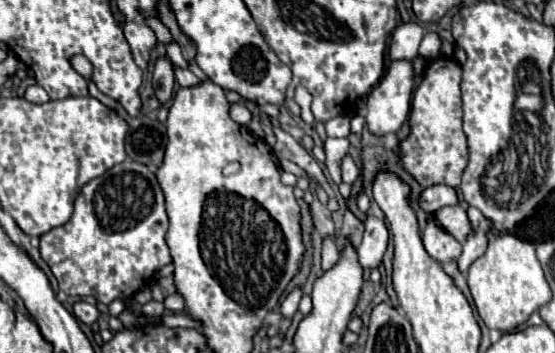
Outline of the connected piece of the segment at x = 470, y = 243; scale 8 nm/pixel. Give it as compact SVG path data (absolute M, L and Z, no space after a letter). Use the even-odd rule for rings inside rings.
M475 207L467 209L467 217L469 217L469 223L473 227L473 233L465 239L465 243L463 243L463 255L457 259L457 267L461 267L459 269L461 273L467 273L465 267L469 267L477 257L483 255L483 251L487 247L487 231L491 227L487 223L487 219L483 219L483 215Z

